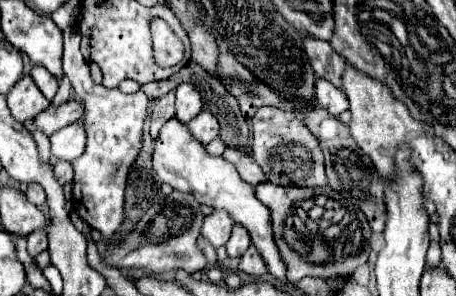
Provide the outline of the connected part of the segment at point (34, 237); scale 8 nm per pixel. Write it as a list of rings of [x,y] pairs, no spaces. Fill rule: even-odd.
[[[44,229],[32,231],[26,239],[28,239],[28,253],[32,257],[36,257],[38,253],[42,253],[42,251],[48,249],[48,239],[46,239],[46,231]]]

